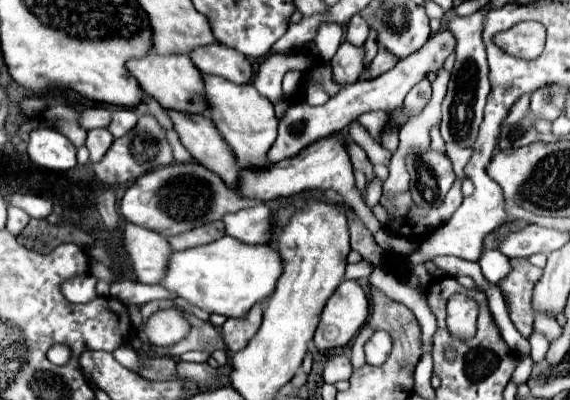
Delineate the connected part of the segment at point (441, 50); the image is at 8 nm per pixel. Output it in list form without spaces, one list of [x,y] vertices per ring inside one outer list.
[[[441,31],[441,33],[433,35],[425,43],[425,47],[421,47],[421,51],[401,59],[391,71],[383,73],[381,77],[367,79],[367,81],[357,81],[353,85],[345,85],[335,97],[331,97],[321,107],[309,107],[305,101],[293,105],[283,115],[283,119],[279,121],[279,135],[277,135],[277,141],[273,143],[273,147],[269,149],[269,161],[275,163],[275,161],[283,161],[283,159],[289,159],[289,157],[297,155],[303,147],[311,145],[313,141],[343,131],[343,127],[351,125],[365,111],[385,111],[385,113],[389,113],[393,109],[401,107],[401,103],[403,103],[405,95],[411,91],[411,87],[415,83],[419,83],[423,77],[427,77],[429,73],[437,71],[453,51],[455,51],[453,33],[451,31]]]

